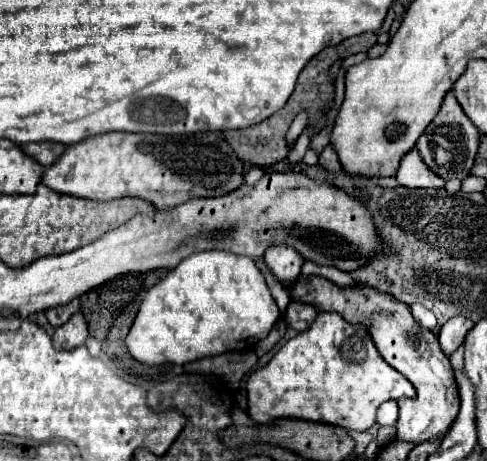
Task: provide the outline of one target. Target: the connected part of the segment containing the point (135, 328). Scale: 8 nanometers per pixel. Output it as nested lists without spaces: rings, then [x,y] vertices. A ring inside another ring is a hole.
[[[204,251],[184,259],[160,283],[148,289],[126,337],[126,347],[134,359],[146,365],[162,365],[162,363],[182,365],[194,359],[248,347],[254,341],[264,339],[276,325],[276,319],[280,319],[278,305],[266,285],[262,271],[250,257],[228,251]]]

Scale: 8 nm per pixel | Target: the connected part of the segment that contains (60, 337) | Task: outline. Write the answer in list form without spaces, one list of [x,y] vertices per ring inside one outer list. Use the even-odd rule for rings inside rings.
[[[78,311],[76,315],[72,315],[72,319],[68,319],[68,323],[60,325],[54,335],[52,335],[52,343],[56,349],[74,349],[74,347],[80,347],[84,345],[88,337],[88,327],[86,327],[86,321],[82,317],[82,313]]]

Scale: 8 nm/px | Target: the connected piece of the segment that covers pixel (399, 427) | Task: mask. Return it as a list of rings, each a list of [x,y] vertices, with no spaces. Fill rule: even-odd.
[[[310,275],[310,277],[298,277],[294,285],[290,285],[290,293],[304,303],[316,305],[320,311],[336,311],[348,321],[362,321],[370,327],[370,335],[376,343],[376,349],[384,357],[388,365],[398,369],[416,389],[416,399],[399,399],[398,421],[396,421],[396,439],[406,441],[412,445],[420,445],[424,441],[438,439],[444,435],[460,407],[458,399],[458,385],[454,381],[450,359],[442,353],[440,343],[432,331],[422,329],[410,315],[410,309],[406,309],[404,303],[396,301],[392,295],[380,293],[370,287],[358,287],[358,289],[340,289],[332,281]],[[364,313],[364,315],[362,315]],[[454,413],[454,417],[452,417]]]

